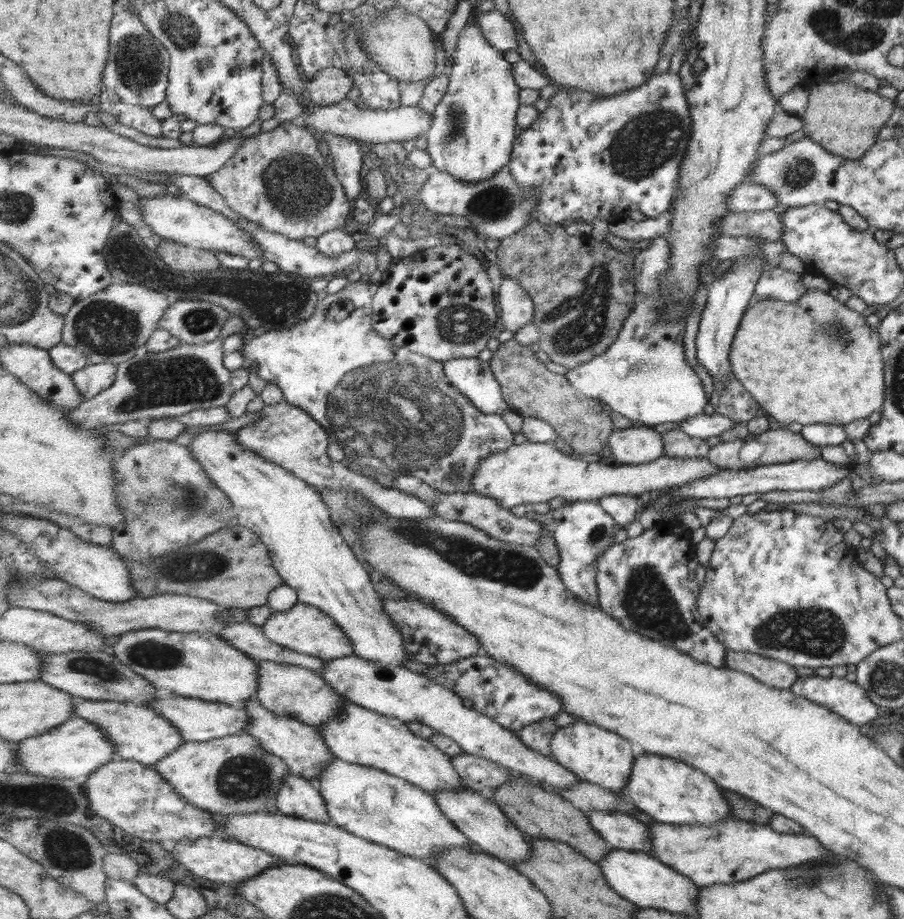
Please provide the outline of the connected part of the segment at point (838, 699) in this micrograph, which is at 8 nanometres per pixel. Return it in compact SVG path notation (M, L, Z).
M815 674L805 678L797 677L788 689L797 696L828 708L842 719L846 719L849 724L858 727L879 716L878 706L867 698L863 689L843 677L832 674L829 677L819 677Z

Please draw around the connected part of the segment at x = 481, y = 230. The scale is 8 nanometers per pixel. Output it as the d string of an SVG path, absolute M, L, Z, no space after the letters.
M507 165L501 172L481 182L457 180L450 172L431 169L430 177L420 188L418 197L433 212L443 215L459 215L470 220L470 226L477 234L498 241L507 239L523 230L530 223L532 212L540 201L536 188L525 188L516 181L512 169Z

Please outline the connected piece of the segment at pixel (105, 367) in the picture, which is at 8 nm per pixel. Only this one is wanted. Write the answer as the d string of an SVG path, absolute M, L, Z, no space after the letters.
M91 364L74 372L72 377L84 400L91 400L116 381L117 371L118 365L115 364Z

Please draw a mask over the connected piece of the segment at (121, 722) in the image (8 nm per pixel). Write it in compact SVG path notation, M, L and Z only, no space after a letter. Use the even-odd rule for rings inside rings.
M78 699L74 714L100 724L108 738L116 744L116 752L124 759L150 767L159 764L167 755L171 755L186 743L180 729L171 720L167 720L144 703Z

